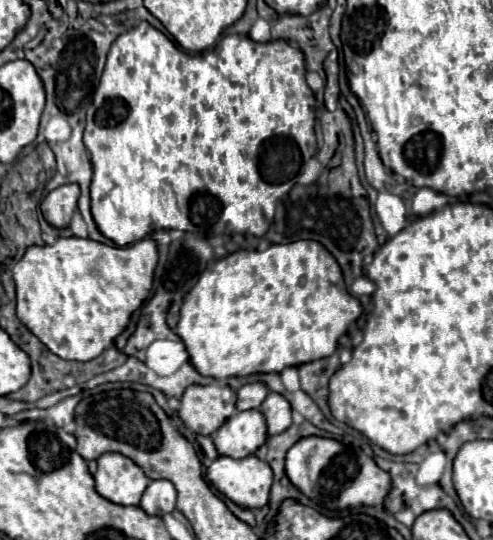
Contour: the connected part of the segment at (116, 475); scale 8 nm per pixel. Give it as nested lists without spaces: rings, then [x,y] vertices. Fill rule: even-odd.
[[[102,454],[94,474],[96,492],[120,506],[138,506],[148,478],[130,458],[122,454]]]

